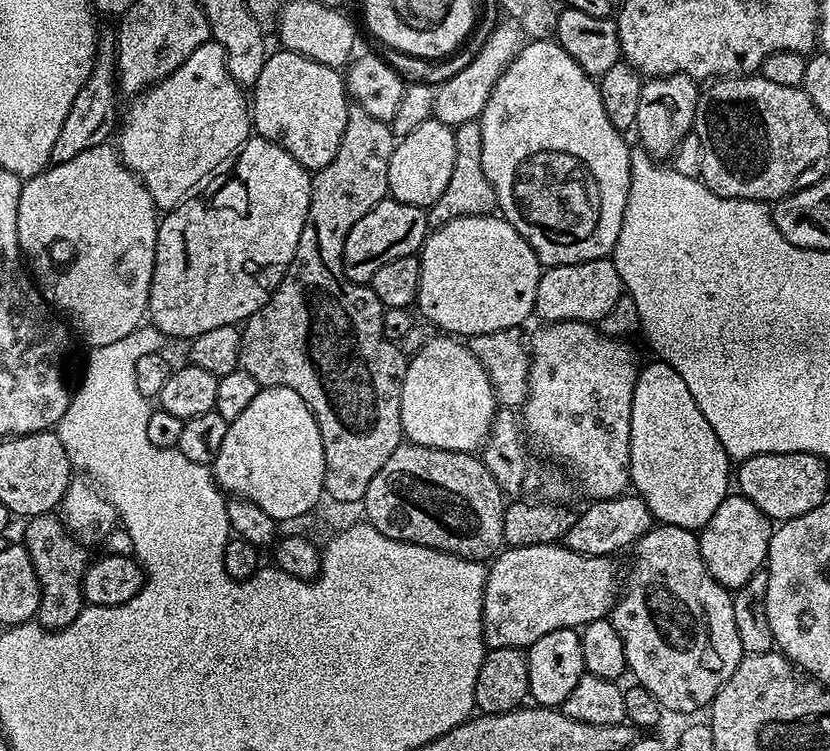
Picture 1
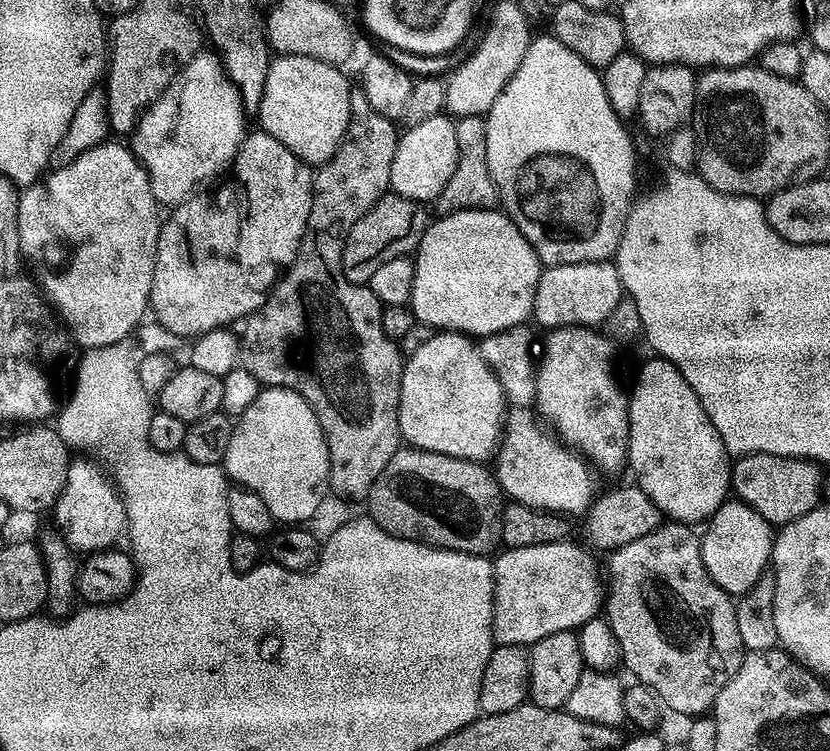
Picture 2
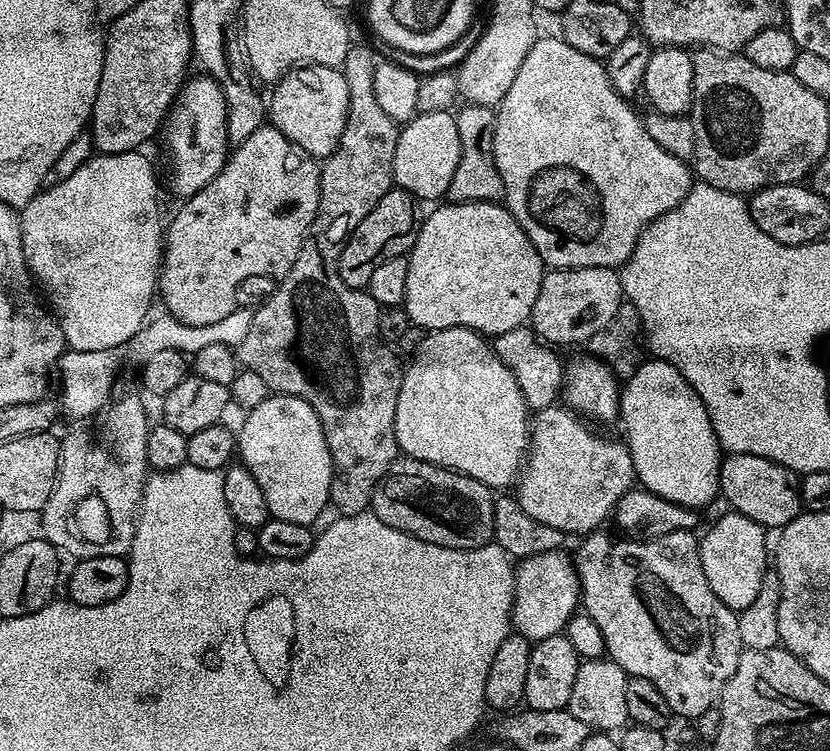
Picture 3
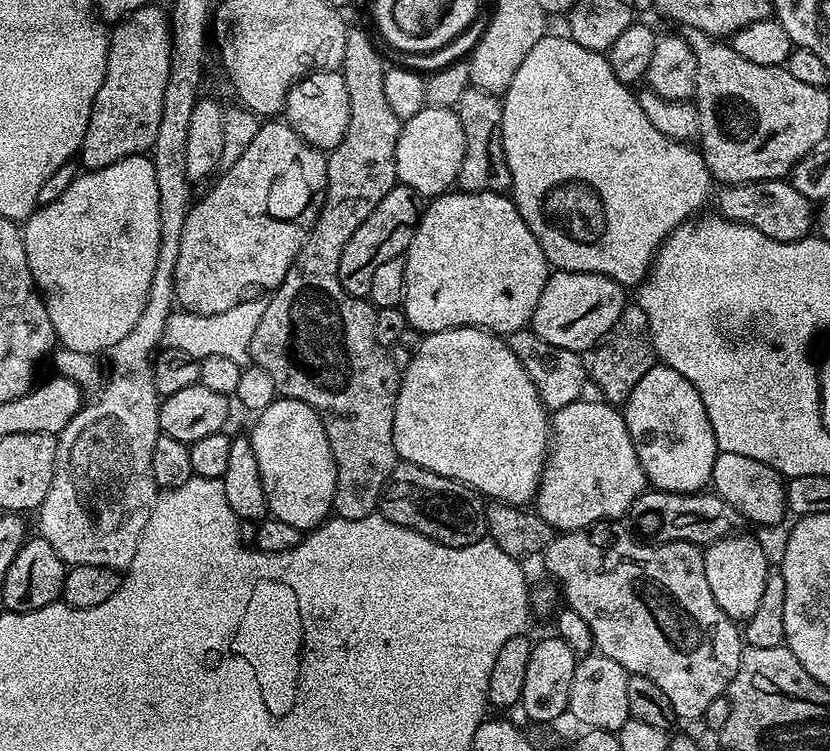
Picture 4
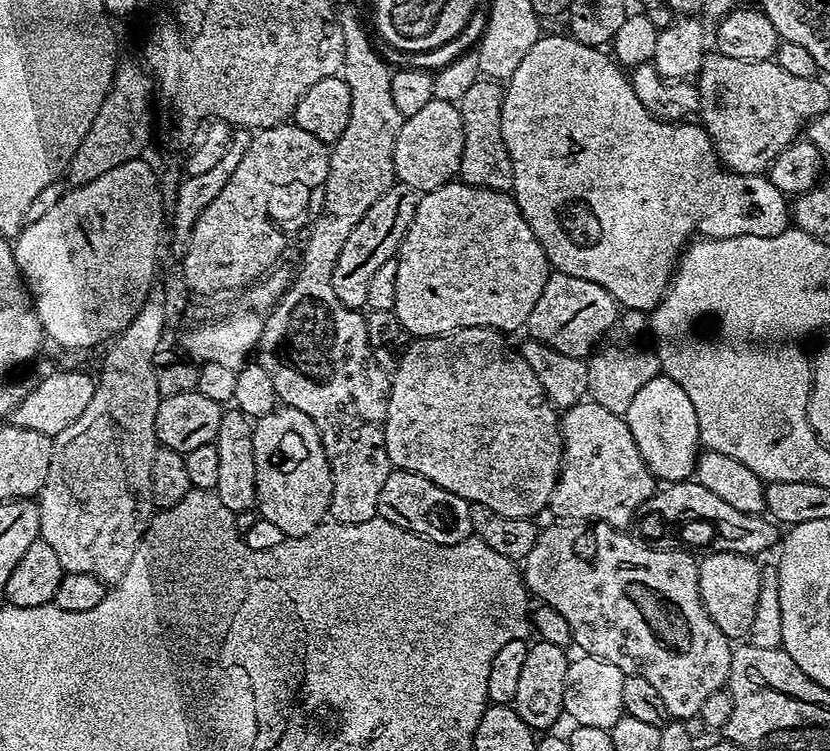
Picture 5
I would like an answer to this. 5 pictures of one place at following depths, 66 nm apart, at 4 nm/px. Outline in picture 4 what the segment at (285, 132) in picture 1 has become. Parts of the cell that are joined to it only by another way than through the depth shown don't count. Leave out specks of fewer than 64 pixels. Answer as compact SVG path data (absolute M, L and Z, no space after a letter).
M336 70L309 72L288 91L282 116L307 144L321 150L336 148L346 134L346 126L350 126L350 94L343 75Z

